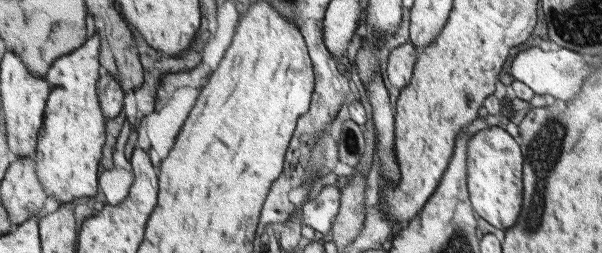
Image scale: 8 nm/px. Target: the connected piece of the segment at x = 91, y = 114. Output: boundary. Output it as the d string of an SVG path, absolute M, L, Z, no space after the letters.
M95 33L80 50L57 59L46 76L55 89L48 102L36 161L47 192L56 196L62 204L96 197L100 191L110 120L104 111L99 90L104 72L102 39L100 34Z

